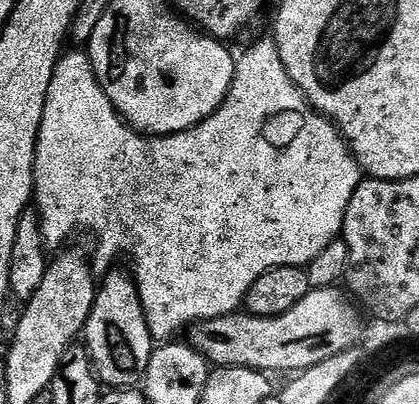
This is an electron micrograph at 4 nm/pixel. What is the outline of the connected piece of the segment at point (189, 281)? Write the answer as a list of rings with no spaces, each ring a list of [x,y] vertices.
[[[272,38],[260,40],[253,48],[248,48],[244,53],[239,53],[236,61],[236,73],[234,82],[230,86],[228,96],[222,102],[222,106],[210,118],[206,118],[198,126],[194,126],[185,132],[178,132],[174,136],[153,136],[151,138],[130,130],[127,122],[122,119],[116,107],[106,98],[102,86],[92,69],[92,60],[87,51],[65,51],[60,61],[56,63],[54,78],[52,79],[52,91],[46,98],[46,106],[42,114],[42,126],[36,139],[36,161],[34,162],[34,206],[40,213],[40,225],[44,235],[44,243],[49,249],[60,250],[69,243],[75,232],[93,232],[100,239],[100,245],[96,248],[96,256],[102,263],[108,264],[116,256],[116,248],[125,244],[132,248],[132,256],[136,259],[136,272],[134,279],[140,297],[144,313],[150,326],[150,334],[153,341],[168,342],[185,331],[189,326],[200,320],[213,320],[219,316],[229,316],[237,311],[244,303],[244,295],[254,286],[254,282],[262,274],[266,274],[271,268],[285,268],[294,266],[304,268],[318,253],[326,250],[330,242],[334,242],[343,233],[346,210],[350,206],[350,198],[354,190],[361,182],[362,169],[352,155],[347,140],[340,135],[335,124],[327,116],[320,115],[308,99],[300,92],[286,66],[282,66],[282,58],[276,49],[276,41]]]

